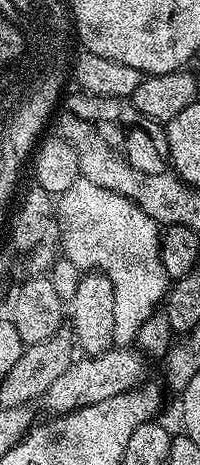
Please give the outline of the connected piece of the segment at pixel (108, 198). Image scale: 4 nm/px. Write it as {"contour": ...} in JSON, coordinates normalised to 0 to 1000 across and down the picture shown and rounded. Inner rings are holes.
{"contour":[[[405,381],[285,430],[280,480],[285,486],[290,480],[310,486],[305,546],[320,555],[360,561],[410,587],[500,583],[540,596],[540,604],[560,604],[570,615],[560,639],[575,647],[560,662],[570,675],[560,725],[595,746],[655,744],[690,727],[700,699],[720,699],[720,690],[740,690],[740,682],[795,667],[860,609],[800,561],[800,527],[810,525],[800,482],[760,467],[740,467],[740,458],[720,458],[720,449],[700,449],[700,441],[680,441],[640,424],[560,406],[520,406]]]}

